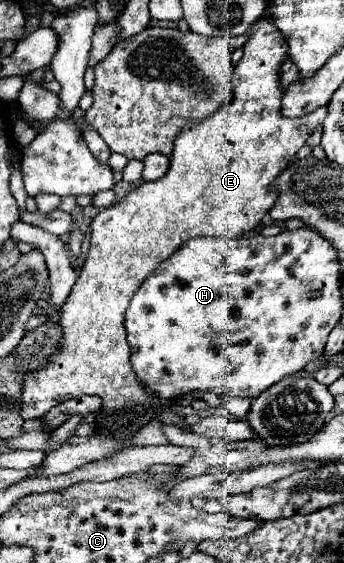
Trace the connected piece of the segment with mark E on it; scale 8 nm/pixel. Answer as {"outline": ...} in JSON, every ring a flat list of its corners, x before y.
{"outline":[[262,16,250,32,244,44,244,56,234,68,230,78,232,100,210,114,204,120,188,120,186,128,174,140,174,152,170,156,168,172,154,180,142,182,136,190,132,190,120,204,112,208,104,208,92,222,92,238,86,262,80,270,80,276,62,304,60,324,64,330,62,348,58,354,50,358,50,364,44,370,30,372,24,378,24,392,22,392,22,416,24,418,38,418,44,416,52,406,58,402,94,394,104,400,102,414,96,420,100,436,114,436,122,438,124,444,132,440,136,430,154,418,152,410,152,396,144,392,134,370,130,368,130,346,126,344,126,328,124,328,124,312,128,302,144,282,148,274,158,268,162,260,168,260,186,240,194,236,220,236,220,238,240,238,242,234,250,232,258,226,262,216,274,206,278,192,272,188,274,180,286,170,290,158,304,146,312,130,324,122,328,114,326,106,314,110,304,118,286,118,282,116,282,96,284,88,280,84,282,62,286,60,286,42,278,28,274,28,274,20,270,16]]}

